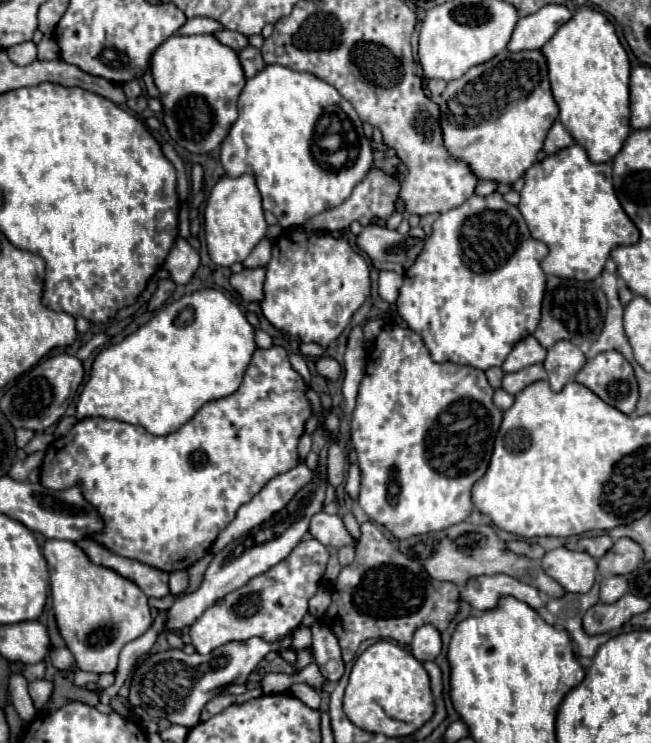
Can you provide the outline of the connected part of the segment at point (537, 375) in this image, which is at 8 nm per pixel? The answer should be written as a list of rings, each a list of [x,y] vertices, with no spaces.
[[[533,364],[533,366],[527,366],[519,372],[513,372],[513,374],[505,374],[503,376],[503,390],[507,390],[509,394],[519,394],[525,386],[537,382],[537,380],[547,380],[547,372],[543,368],[543,364]]]

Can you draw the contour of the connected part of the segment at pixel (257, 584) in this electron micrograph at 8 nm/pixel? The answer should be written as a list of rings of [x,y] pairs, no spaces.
[[[315,538],[299,542],[285,560],[251,578],[245,586],[229,592],[217,604],[207,608],[189,626],[191,644],[199,654],[209,654],[213,648],[223,646],[231,640],[247,640],[253,636],[259,636],[265,642],[281,640],[283,636],[293,632],[307,614],[307,602],[317,592],[327,560],[327,548],[321,542],[315,542]]]

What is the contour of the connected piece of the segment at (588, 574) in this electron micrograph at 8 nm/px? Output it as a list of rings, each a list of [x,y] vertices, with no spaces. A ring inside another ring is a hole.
[[[567,548],[545,552],[541,566],[565,592],[589,592],[597,576],[597,562],[587,552],[573,552]]]

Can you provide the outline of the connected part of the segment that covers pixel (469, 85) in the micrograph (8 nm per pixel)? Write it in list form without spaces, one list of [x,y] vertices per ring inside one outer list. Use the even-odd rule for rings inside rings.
[[[503,50],[485,64],[473,66],[463,78],[451,80],[445,92],[439,96],[441,126],[447,150],[465,162],[469,162],[473,174],[481,180],[495,180],[499,184],[513,184],[521,178],[543,148],[547,130],[559,116],[559,106],[551,94],[547,78],[547,62],[541,50]]]

